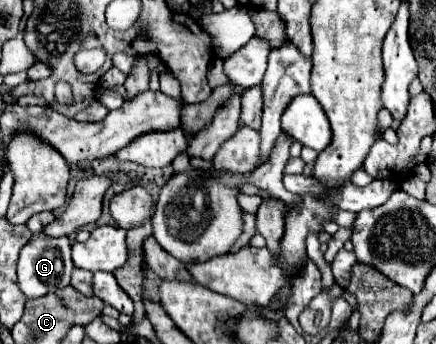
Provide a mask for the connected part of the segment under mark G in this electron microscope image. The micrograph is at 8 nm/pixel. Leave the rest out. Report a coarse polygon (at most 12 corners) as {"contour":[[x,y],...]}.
{"contour":[[36,233],[20,251],[18,287],[38,299],[70,283],[68,237]]}

